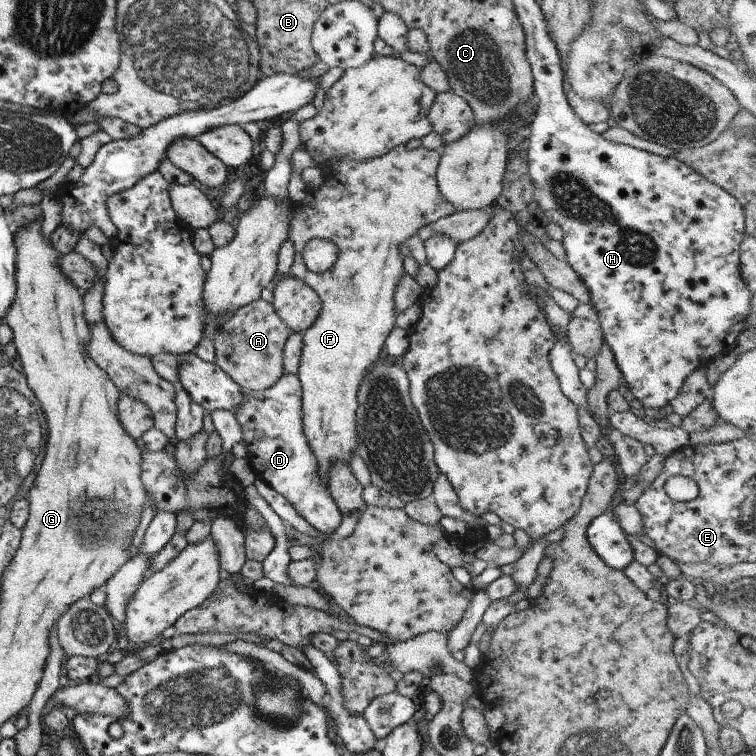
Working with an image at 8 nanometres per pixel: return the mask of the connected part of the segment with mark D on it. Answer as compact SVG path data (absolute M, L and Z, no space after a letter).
M284 374L265 390L241 390L241 404L233 412L233 416L241 430L241 440L247 444L245 459L254 470L255 477L280 493L295 512L319 534L333 535L335 528L339 526L341 514L317 474L315 456L305 440L300 394L297 377Z

